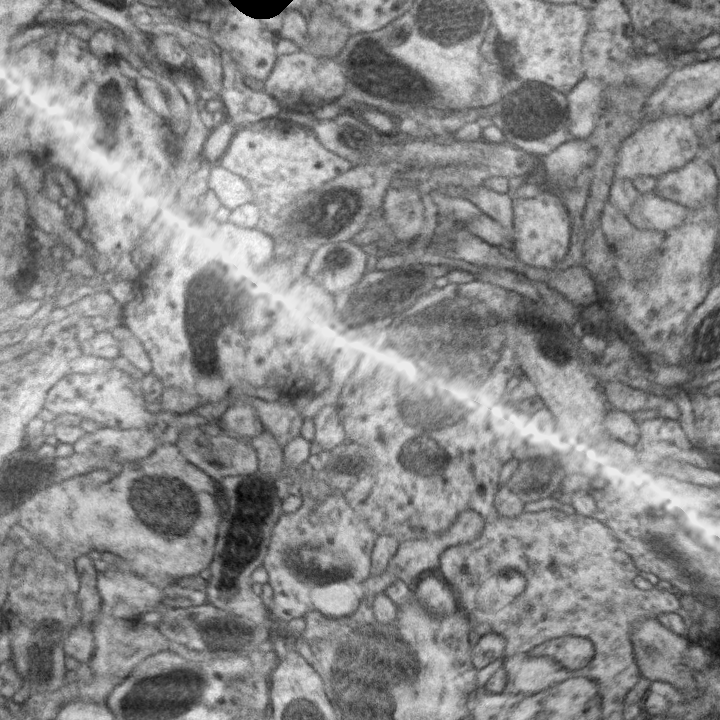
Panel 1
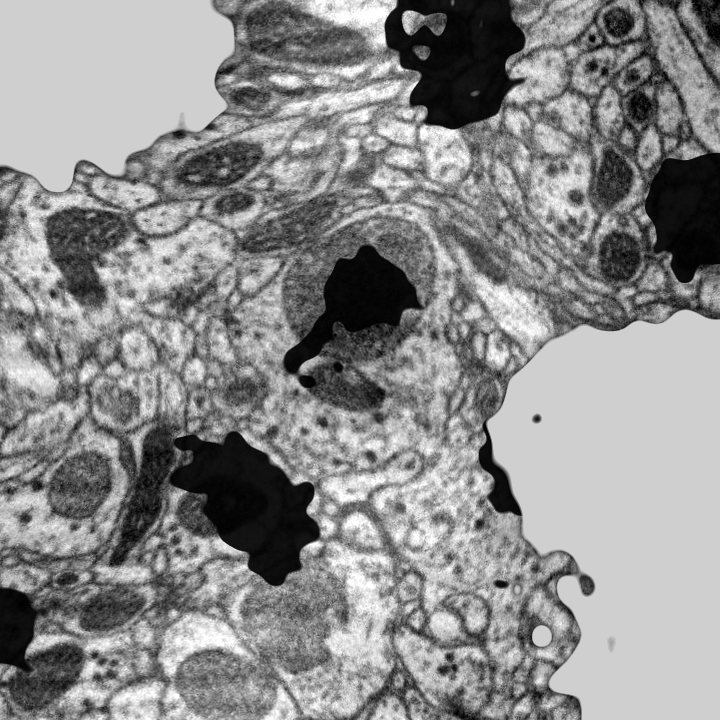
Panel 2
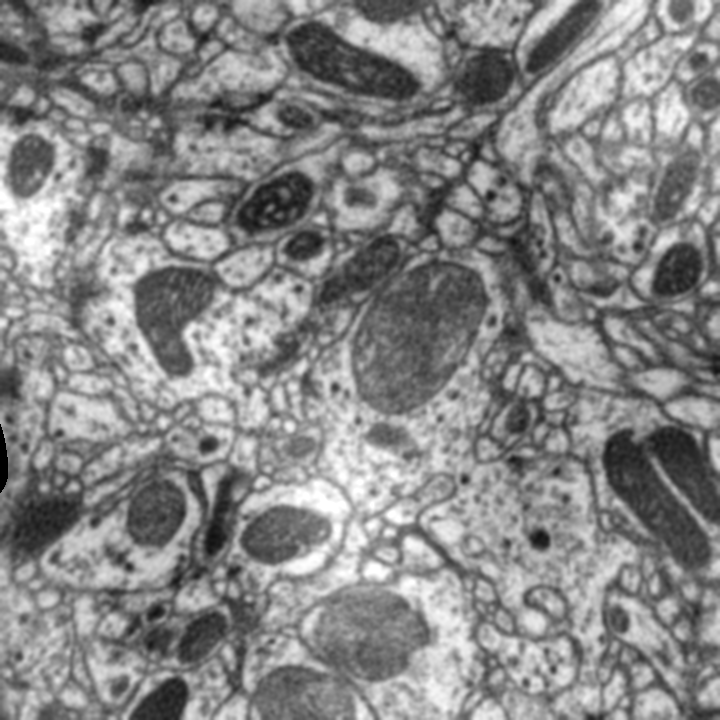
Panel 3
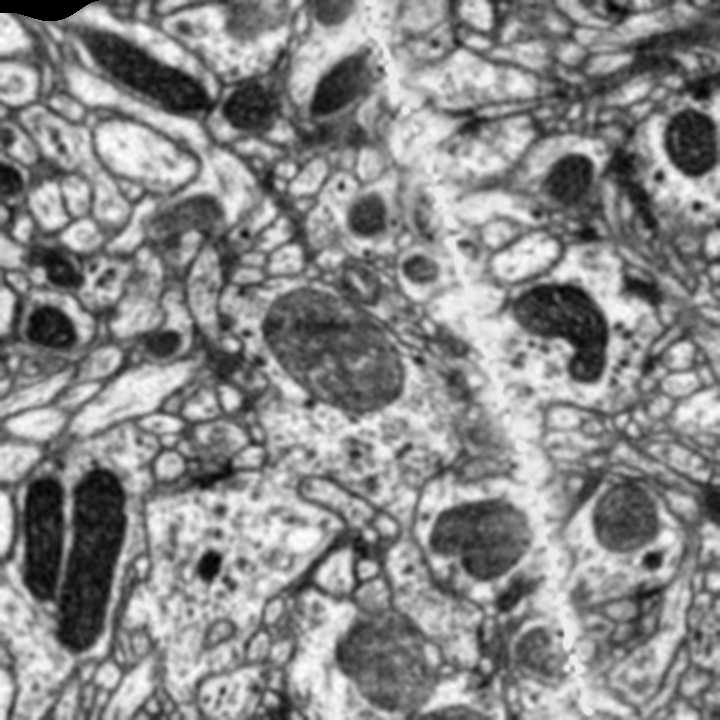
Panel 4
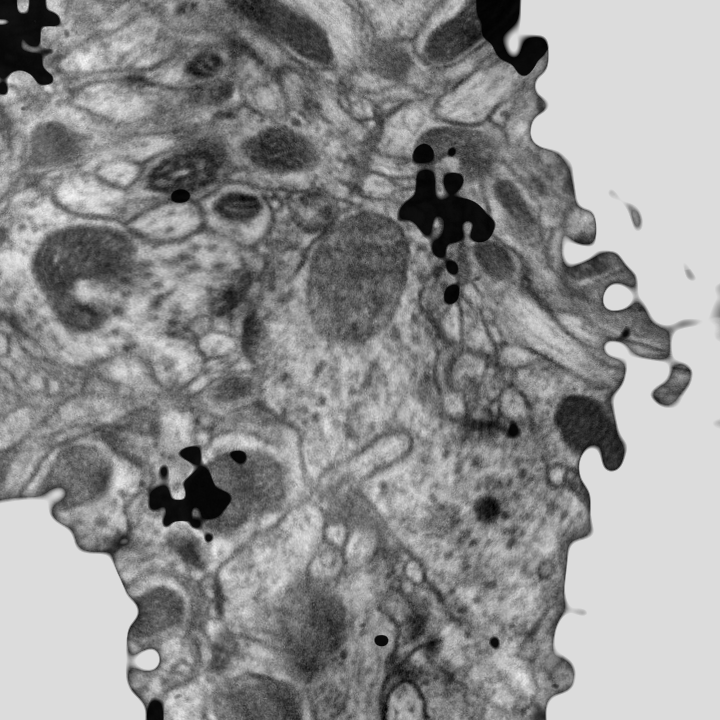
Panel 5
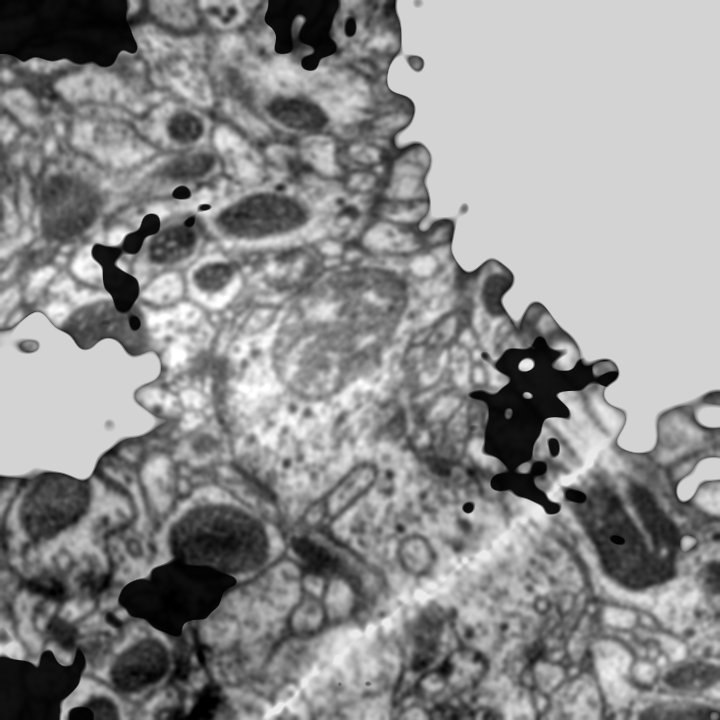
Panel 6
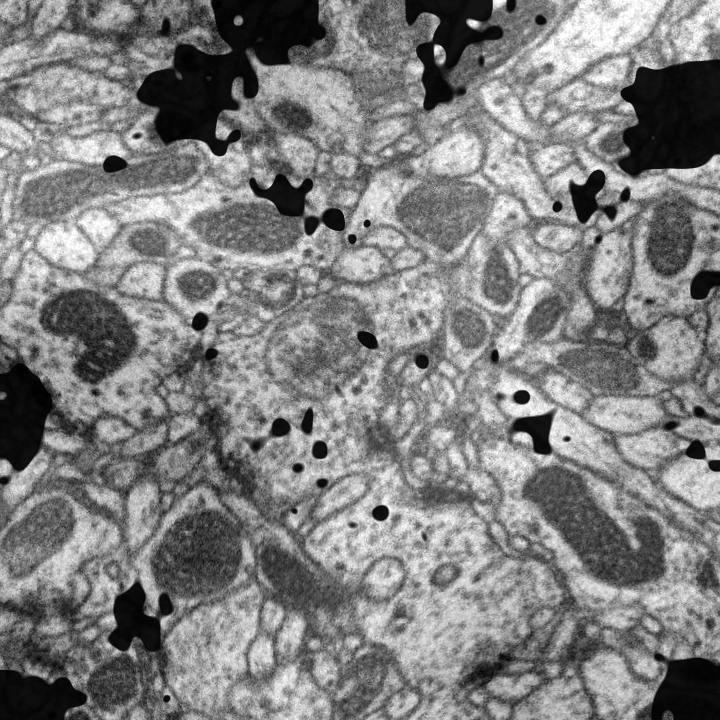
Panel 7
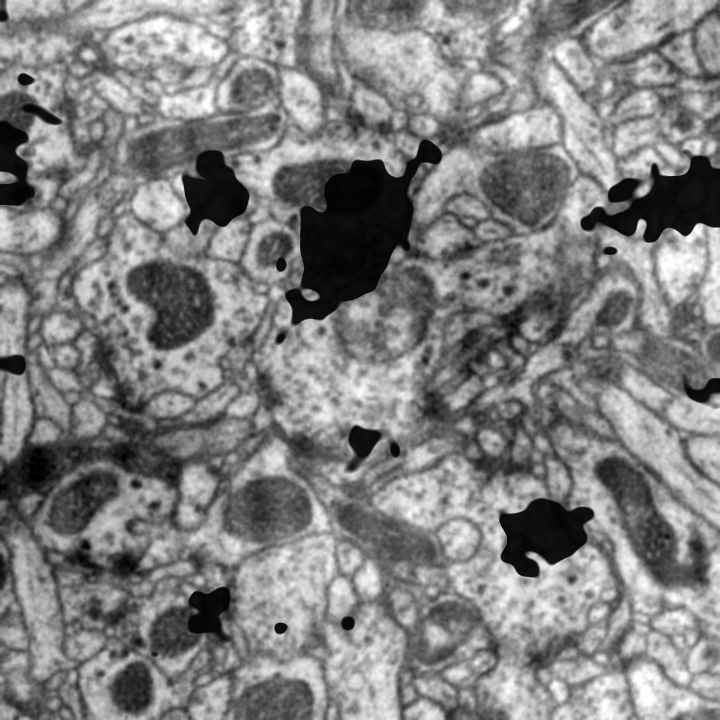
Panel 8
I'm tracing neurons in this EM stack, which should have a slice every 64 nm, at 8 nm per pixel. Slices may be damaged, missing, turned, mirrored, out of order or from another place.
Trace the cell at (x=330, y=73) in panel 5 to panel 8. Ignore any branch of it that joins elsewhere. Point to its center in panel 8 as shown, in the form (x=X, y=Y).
(x=368, y=104)

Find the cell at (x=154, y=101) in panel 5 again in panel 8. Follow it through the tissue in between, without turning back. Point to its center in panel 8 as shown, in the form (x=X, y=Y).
(x=197, y=104)

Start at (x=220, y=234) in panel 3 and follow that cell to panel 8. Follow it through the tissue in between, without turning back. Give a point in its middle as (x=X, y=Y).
(x=155, y=201)

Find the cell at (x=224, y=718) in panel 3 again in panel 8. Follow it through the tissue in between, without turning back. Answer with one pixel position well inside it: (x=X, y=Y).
(x=211, y=703)

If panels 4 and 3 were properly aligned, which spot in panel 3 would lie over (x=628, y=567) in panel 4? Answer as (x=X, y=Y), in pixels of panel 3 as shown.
(x=141, y=561)

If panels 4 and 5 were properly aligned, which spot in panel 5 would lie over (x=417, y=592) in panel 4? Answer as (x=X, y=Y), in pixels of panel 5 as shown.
(x=285, y=550)

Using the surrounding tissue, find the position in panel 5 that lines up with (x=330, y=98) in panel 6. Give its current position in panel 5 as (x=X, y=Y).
(x=335, y=33)

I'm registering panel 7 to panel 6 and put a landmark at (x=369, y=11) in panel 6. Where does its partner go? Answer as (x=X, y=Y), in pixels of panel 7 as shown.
(x=353, y=16)

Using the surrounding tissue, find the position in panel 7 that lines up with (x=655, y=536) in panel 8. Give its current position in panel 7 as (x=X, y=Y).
(x=600, y=536)

